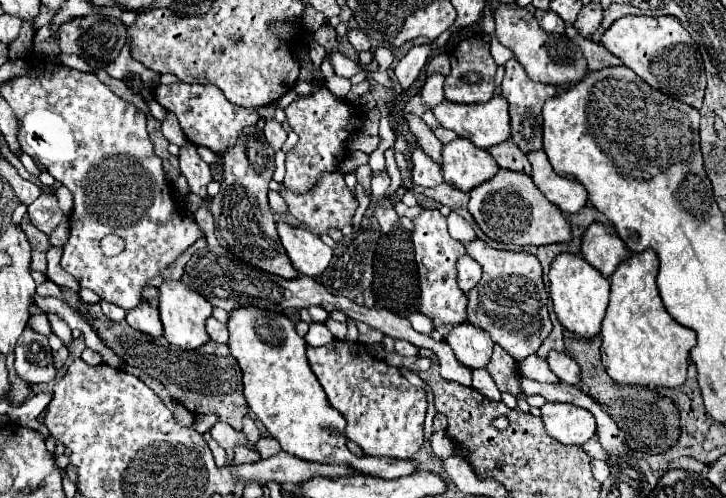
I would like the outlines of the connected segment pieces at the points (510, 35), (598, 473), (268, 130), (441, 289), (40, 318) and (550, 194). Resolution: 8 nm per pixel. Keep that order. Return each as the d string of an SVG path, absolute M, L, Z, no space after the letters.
M499 4L495 8L495 36L497 40L515 54L515 60L525 68L531 80L559 86L559 84L577 84L587 76L587 60L579 46L575 46L565 34L545 32L533 14L525 8Z
M591 460L591 470L599 482L605 482L611 478L611 468L605 460Z
M269 118L267 124L265 124L265 138L267 138L269 146L275 152L279 152L281 146L285 144L285 140L287 140L287 132L285 132L285 128L279 122L275 122L273 118Z
M427 210L415 220L415 230L411 234L415 246L415 262L419 270L419 310L433 320L435 326L439 324L461 324L465 322L465 308L467 296L457 286L457 260L465 254L465 244L453 240L447 232L445 216L439 210Z
M43 312L31 316L31 318L29 318L29 324L31 324L31 328L35 328L37 332L41 332L41 334L45 334L45 336L51 336L51 334L53 334L53 332L51 332L51 326L49 326L49 320L47 320L47 314L43 314Z
M531 152L527 154L527 158L533 166L533 172L531 172L533 182L549 202L559 206L561 212L573 214L587 204L587 190L577 180L557 176L545 152Z

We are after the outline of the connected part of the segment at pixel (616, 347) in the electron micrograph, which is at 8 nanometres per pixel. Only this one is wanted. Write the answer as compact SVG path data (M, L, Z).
M645 250L619 264L611 276L611 300L601 324L601 358L607 374L617 384L677 388L687 380L689 350L695 346L697 334L675 322L665 310L655 284L657 270L657 254L653 250Z

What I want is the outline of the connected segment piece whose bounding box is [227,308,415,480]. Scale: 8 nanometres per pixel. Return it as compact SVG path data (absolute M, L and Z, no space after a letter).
M237 308L231 312L229 322L229 348L243 370L243 386L249 408L265 424L269 434L279 440L281 448L301 460L319 464L343 464L351 470L375 478L401 478L415 470L411 460L393 460L379 456L357 458L347 448L345 416L335 410L313 370L307 364L307 342L295 332L295 324L275 312L263 312L259 308Z

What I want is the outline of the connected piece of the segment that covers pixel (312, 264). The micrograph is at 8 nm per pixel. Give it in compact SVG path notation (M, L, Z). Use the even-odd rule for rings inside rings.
M277 224L281 244L301 276L319 276L327 270L333 258L333 250L307 228L295 228L289 224Z

